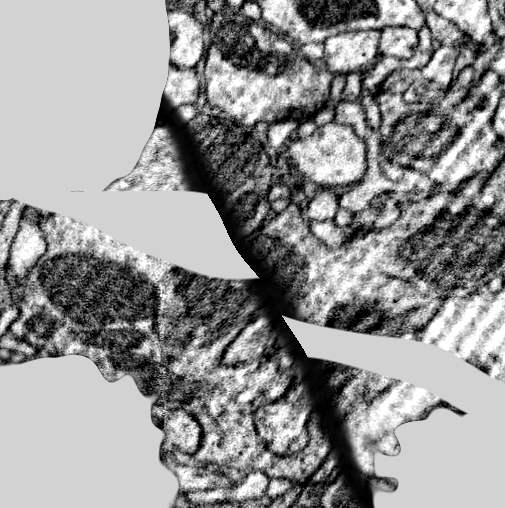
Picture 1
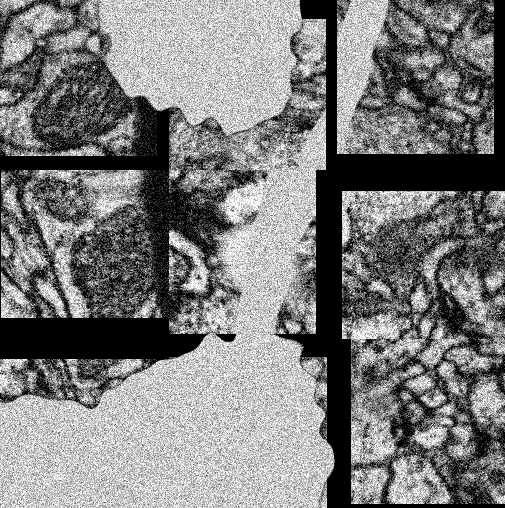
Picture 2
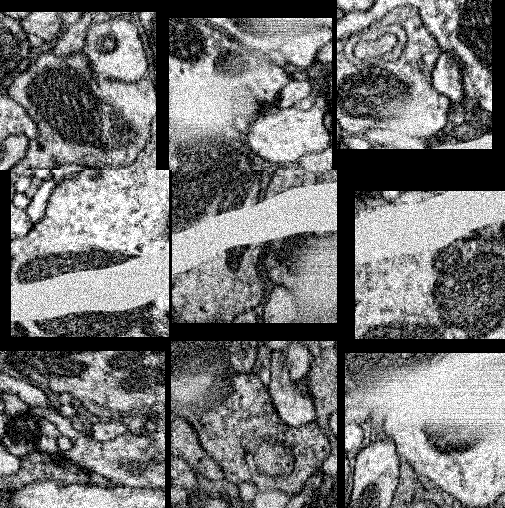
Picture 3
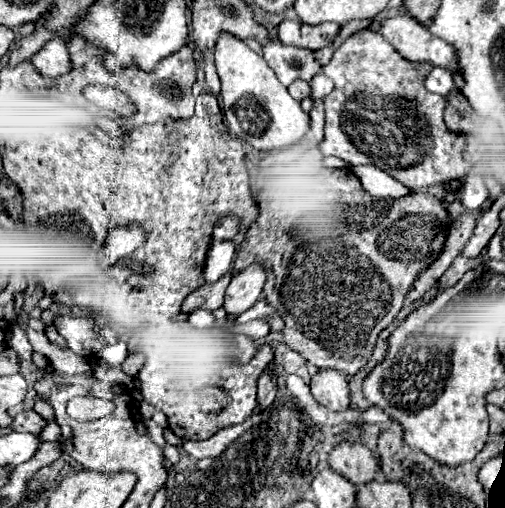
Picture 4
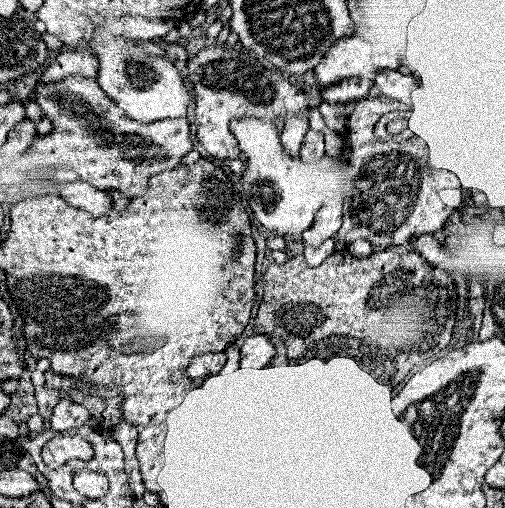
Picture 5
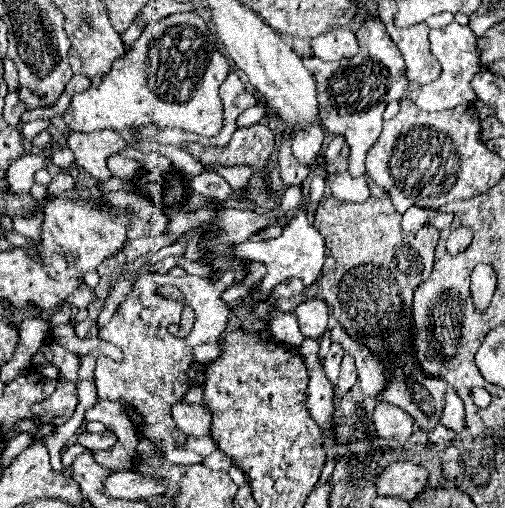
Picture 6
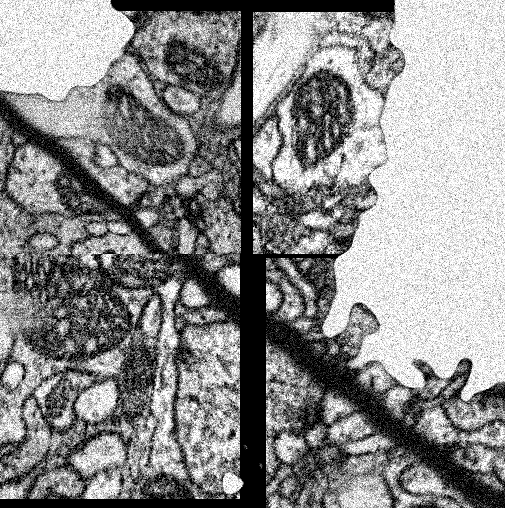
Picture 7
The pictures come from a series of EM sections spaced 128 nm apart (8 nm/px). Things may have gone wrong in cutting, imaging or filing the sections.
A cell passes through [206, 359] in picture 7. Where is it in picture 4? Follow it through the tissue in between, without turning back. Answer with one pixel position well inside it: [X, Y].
[180, 183]

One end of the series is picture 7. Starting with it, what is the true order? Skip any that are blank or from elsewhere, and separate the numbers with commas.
7, 6, 2, 4, 5, 3, 1

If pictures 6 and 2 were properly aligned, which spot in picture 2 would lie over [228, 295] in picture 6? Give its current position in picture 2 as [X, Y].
[207, 253]

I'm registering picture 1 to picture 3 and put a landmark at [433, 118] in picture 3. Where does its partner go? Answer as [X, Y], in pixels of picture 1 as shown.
[483, 162]

